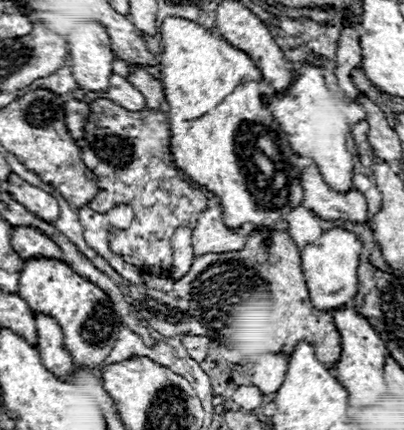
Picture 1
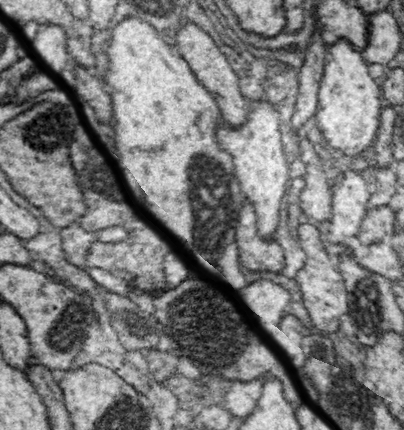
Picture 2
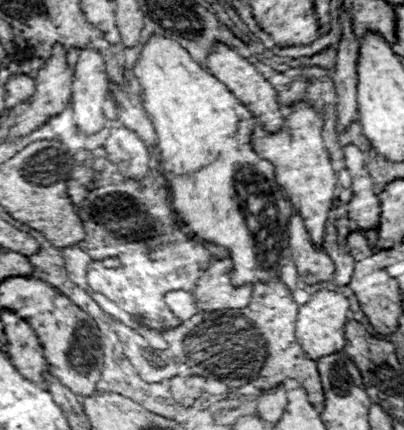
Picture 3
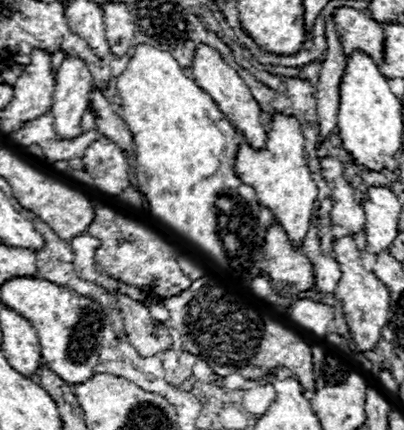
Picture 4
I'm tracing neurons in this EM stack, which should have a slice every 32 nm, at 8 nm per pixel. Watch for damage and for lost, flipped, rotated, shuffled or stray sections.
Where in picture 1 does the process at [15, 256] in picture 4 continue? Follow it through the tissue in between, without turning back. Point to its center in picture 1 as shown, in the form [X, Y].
[26, 242]

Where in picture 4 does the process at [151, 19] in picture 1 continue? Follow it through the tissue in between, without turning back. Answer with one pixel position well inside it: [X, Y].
[119, 24]

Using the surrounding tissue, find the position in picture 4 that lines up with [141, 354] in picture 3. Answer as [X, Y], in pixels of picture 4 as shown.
[142, 328]

